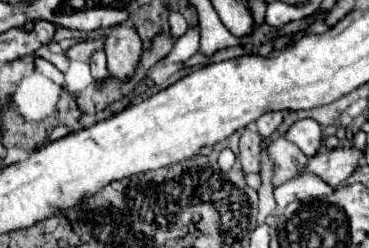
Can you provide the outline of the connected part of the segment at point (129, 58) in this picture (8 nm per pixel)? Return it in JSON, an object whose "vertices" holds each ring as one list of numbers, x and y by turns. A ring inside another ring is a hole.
{"vertices":[[119,25,105,37,107,69,113,79,127,81,137,71,143,43,133,25]]}

